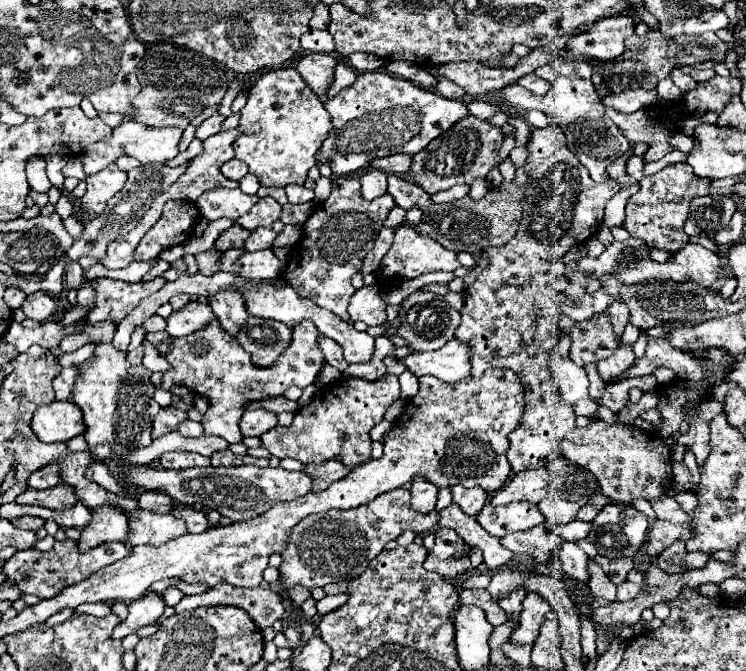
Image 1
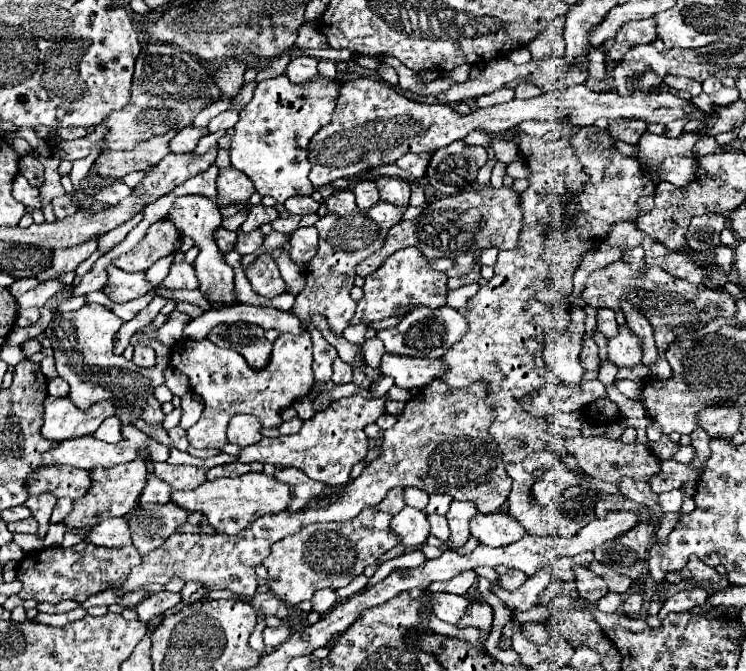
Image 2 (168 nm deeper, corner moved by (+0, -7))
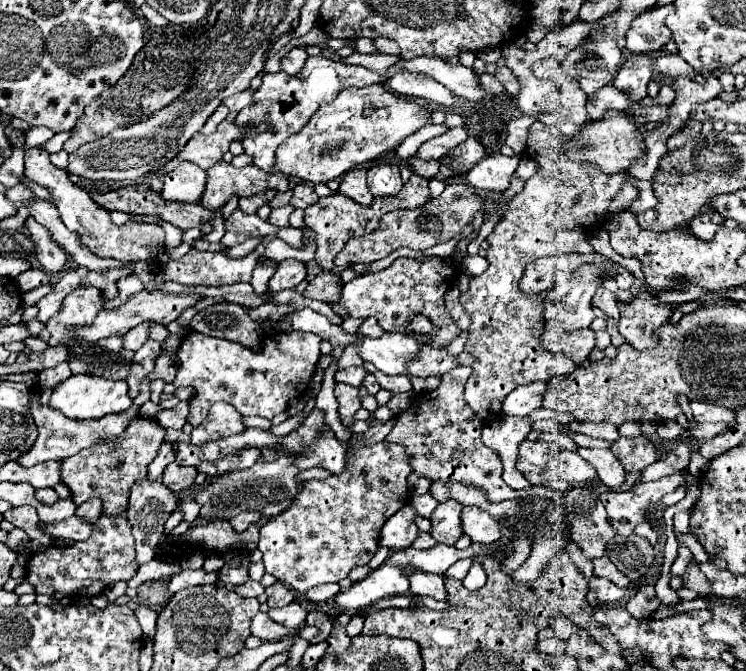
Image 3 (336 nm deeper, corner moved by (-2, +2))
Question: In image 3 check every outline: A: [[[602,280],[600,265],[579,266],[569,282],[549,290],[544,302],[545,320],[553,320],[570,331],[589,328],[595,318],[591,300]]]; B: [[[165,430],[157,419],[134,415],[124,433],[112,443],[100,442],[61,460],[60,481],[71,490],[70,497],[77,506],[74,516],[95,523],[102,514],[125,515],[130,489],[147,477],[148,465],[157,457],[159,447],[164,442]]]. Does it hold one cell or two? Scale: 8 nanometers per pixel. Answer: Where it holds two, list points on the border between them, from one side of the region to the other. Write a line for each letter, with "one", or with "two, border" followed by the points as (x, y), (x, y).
A: one
B: two, border (77, 507), (87, 499), (97, 496), (101, 500), (103, 513)

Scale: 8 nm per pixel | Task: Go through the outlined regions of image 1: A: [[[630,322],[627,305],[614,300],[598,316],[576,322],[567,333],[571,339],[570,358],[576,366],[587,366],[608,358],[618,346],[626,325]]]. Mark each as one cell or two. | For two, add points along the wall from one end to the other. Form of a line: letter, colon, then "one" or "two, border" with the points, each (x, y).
A: two, border (603, 313), (607, 316), (611, 329), (617, 337)

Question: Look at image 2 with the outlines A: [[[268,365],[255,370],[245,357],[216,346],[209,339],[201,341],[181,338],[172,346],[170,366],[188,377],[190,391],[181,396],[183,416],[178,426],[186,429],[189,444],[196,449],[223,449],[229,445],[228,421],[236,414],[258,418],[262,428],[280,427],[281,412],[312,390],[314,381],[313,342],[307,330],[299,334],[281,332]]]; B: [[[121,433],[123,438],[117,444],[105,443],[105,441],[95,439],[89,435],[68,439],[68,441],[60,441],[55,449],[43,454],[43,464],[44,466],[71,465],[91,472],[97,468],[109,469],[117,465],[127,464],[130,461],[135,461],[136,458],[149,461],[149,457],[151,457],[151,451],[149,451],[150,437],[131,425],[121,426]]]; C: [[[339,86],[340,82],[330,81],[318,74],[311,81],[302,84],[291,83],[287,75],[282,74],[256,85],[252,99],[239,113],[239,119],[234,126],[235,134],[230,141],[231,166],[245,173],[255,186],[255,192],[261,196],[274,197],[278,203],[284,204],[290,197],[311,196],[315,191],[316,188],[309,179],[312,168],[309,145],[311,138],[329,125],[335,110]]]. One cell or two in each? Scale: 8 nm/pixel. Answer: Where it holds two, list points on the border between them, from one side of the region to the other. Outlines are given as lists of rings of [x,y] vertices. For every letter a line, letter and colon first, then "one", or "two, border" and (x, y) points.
A: two, border (190, 390), (202, 398), (203, 408), (198, 420), (186, 430)
B: one
C: one

